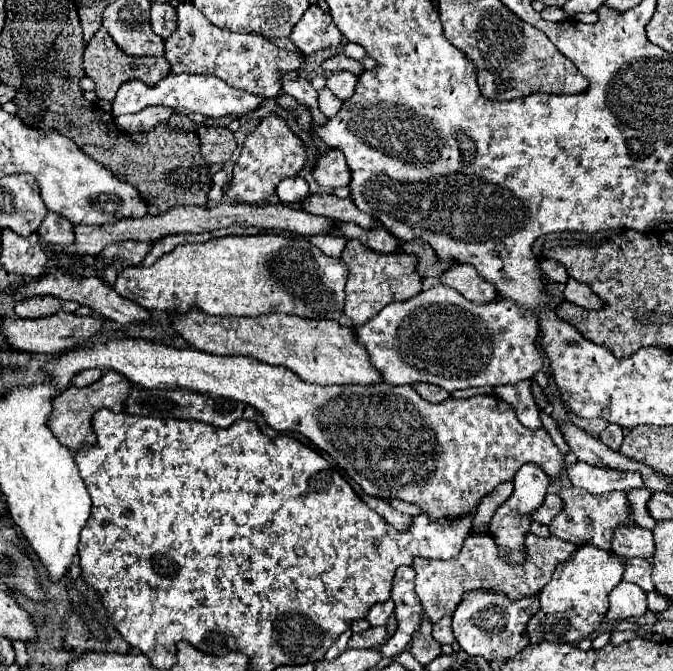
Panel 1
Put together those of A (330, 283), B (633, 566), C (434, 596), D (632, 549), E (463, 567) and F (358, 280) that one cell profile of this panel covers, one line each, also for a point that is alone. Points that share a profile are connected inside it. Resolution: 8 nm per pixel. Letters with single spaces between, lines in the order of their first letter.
A
B
C E
D
F

